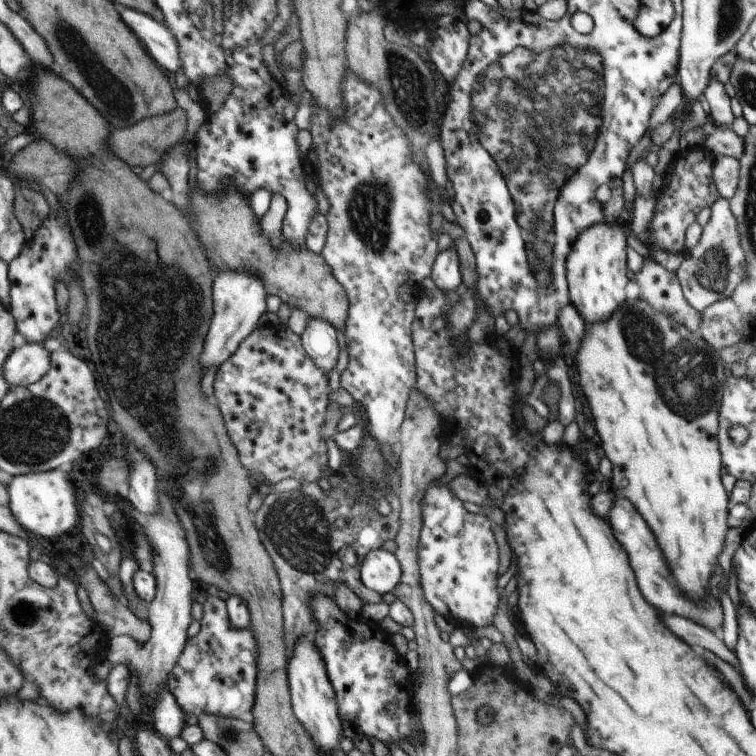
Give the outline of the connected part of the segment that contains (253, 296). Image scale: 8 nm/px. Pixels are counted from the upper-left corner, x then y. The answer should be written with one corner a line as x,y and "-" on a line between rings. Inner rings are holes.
223,270
214,273
214,317
211,318
211,328
207,332
206,345
202,353
201,378
205,368
221,366
242,344
243,338
247,338
259,326
259,317
266,311
268,297
261,280
251,276
249,272

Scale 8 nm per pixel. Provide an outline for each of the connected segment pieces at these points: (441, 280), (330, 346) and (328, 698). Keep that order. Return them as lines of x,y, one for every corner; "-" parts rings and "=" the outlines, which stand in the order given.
453,246
439,252
438,260
434,261
434,266
431,269
430,278
443,294
462,287
458,266
459,261
=
309,318
300,338
303,350
311,362
314,362
321,372
329,374
337,360
337,344
335,344
337,336
333,326
325,320
=
297,638
291,648
289,663
287,682
290,683
291,710
295,718
302,723
303,730
307,730
311,742
315,742
317,750
321,750
323,754
329,754
339,744
339,720
337,720
337,708
335,708
334,687
327,678
323,658
319,656
319,650
312,641
307,638

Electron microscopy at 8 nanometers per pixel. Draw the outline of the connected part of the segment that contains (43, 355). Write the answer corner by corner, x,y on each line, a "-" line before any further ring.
39,342
15,348
2,370
9,387
29,386
39,382
52,366
51,352

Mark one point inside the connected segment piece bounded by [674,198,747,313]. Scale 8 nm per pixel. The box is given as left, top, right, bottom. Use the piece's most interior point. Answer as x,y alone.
715,266

